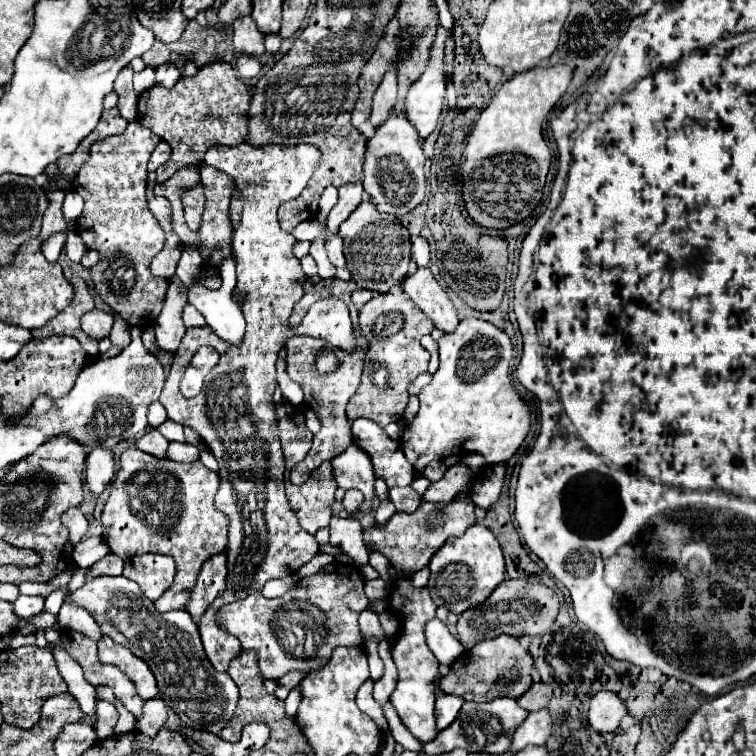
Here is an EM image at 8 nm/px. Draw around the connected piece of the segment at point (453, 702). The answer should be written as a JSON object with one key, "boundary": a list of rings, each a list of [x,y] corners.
{"boundary":[[[440,695],[436,697],[436,721],[438,721],[438,729],[446,729],[458,715],[460,707],[462,707],[464,699],[456,697],[456,695]]]}

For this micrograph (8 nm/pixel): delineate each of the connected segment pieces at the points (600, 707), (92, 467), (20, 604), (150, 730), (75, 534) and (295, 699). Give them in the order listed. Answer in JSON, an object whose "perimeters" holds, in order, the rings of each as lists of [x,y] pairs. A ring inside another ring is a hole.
{"perimeters":[[[[600,691],[590,701],[588,723],[600,735],[614,733],[624,715],[626,715],[626,705],[620,701],[620,697],[612,691]]],[[[92,449],[86,457],[86,483],[88,489],[98,497],[112,483],[116,473],[116,461],[110,449]]],[[[20,595],[12,605],[14,605],[14,613],[18,617],[28,619],[28,617],[34,617],[36,613],[42,611],[44,599],[42,597],[26,597],[26,595]]],[[[148,699],[142,715],[136,717],[136,731],[144,733],[144,735],[156,735],[166,721],[166,705],[162,699]]],[[[78,507],[68,509],[68,513],[62,515],[62,523],[70,531],[70,537],[68,539],[70,539],[72,545],[76,545],[84,537],[84,533],[88,529],[88,519],[84,517],[84,513]]],[[[296,687],[296,689],[292,689],[292,691],[288,693],[288,697],[286,697],[286,713],[288,713],[288,715],[296,715],[300,701],[302,701],[302,691]]]]}

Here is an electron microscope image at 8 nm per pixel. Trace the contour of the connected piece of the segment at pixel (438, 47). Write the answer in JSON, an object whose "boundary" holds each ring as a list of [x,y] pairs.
{"boundary":[[[438,27],[436,45],[432,47],[432,57],[428,61],[426,73],[412,83],[406,99],[404,111],[408,121],[416,127],[420,139],[426,139],[438,123],[438,117],[444,107],[446,95],[446,75],[444,75],[444,41],[446,29]]]}

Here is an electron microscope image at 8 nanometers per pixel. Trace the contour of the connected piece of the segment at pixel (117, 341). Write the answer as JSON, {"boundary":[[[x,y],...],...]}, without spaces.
{"boundary":[[[114,315],[114,317],[116,317],[116,323],[114,323],[114,327],[112,327],[108,337],[112,339],[112,345],[122,351],[124,347],[130,345],[130,327],[118,315]]]}

